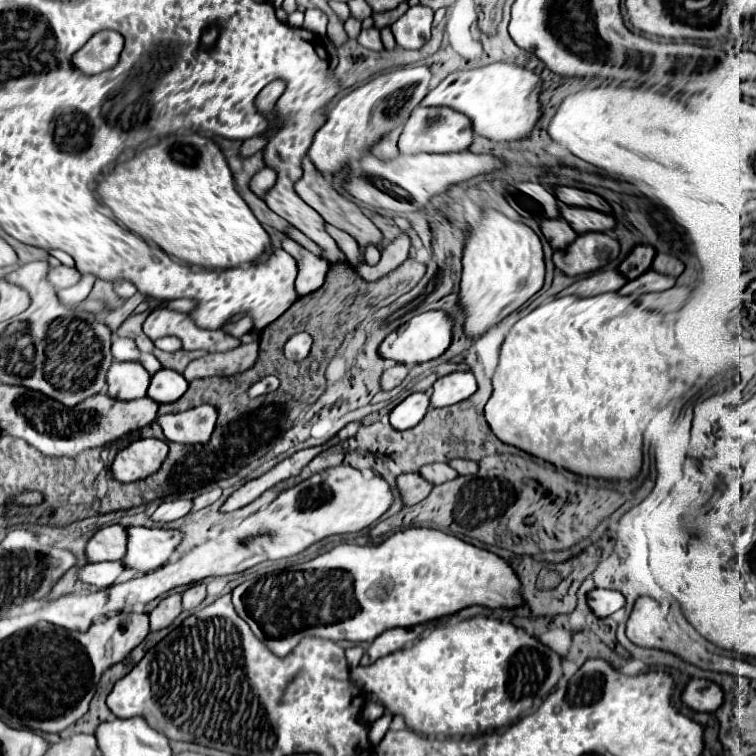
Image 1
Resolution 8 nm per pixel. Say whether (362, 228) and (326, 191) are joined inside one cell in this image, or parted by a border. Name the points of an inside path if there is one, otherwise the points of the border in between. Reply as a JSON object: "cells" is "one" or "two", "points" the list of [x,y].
{"cells":"one","points":[[346,208]]}

